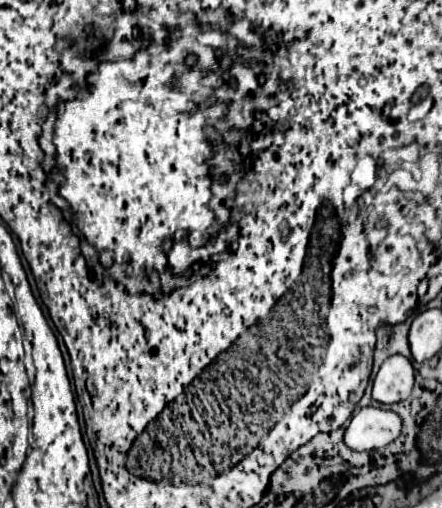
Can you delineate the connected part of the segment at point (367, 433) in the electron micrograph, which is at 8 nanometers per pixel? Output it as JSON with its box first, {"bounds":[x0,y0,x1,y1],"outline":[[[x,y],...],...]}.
{"bounds":[345,408,401,450],"outline":[[[361,408],[347,424],[345,444],[351,450],[375,450],[393,442],[401,434],[399,414],[383,408]]]}

